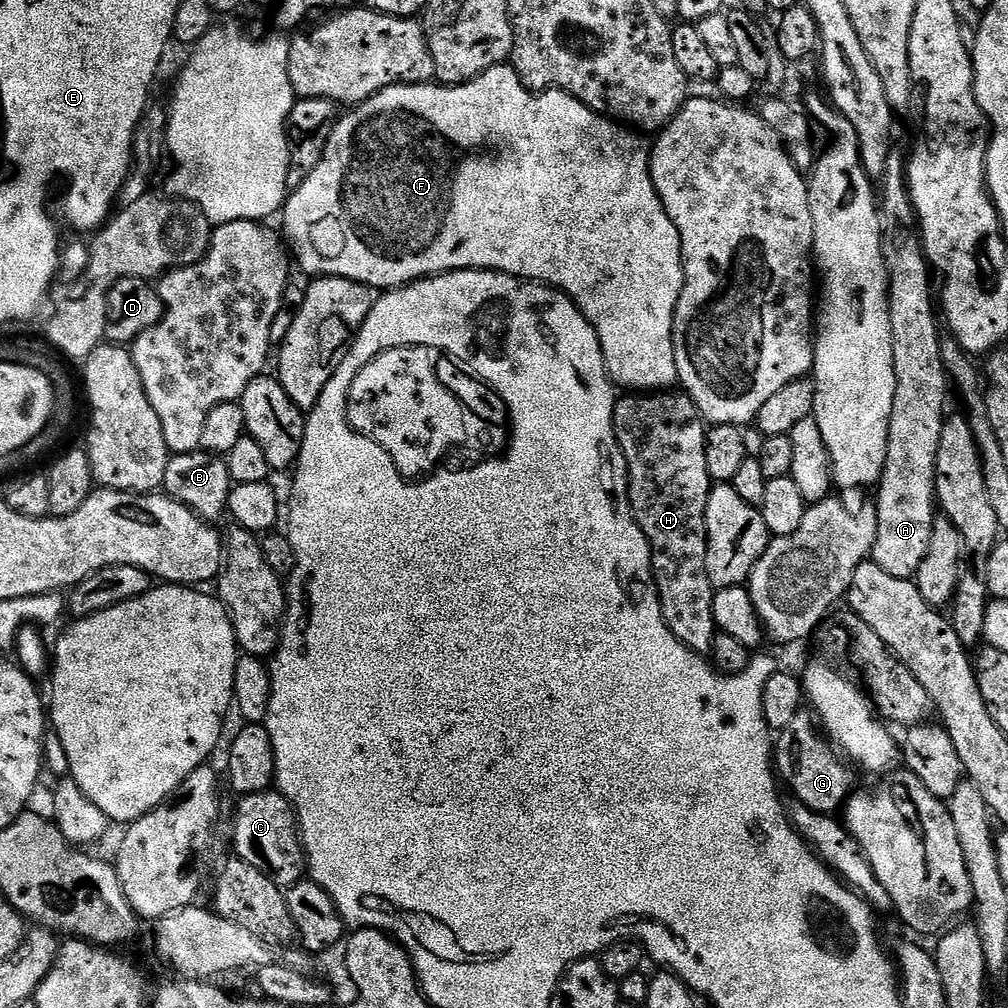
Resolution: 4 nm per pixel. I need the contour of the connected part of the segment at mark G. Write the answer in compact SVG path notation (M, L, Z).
M804 710L799 712L794 722L790 722L790 726L786 726L783 732L779 733L774 744L774 767L779 779L786 788L788 783L789 790L796 795L795 799L799 803L805 804L811 812L830 816L839 813L848 803L849 796L853 795L851 772L853 769L826 739L817 721L811 715L808 717L807 713Z

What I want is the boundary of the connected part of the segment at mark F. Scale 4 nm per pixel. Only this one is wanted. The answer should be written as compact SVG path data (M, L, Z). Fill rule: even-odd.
M508 62L486 70L467 84L395 84L345 112L348 113L337 119L318 166L301 184L291 189L282 209L283 235L294 253L295 263L296 260L300 263L301 270L308 278L334 276L341 280L353 280L373 290L391 290L412 284L415 280L425 280L427 276L440 276L444 272L467 268L504 272L508 276L518 276L521 280L555 288L569 296L594 326L604 351L608 374L619 387L621 384L624 390L668 390L677 383L678 366L672 335L678 298L684 289L680 232L662 206L652 181L649 149L646 144L644 148L635 131L588 108L569 92L545 90L537 94L531 91L520 81L520 75Z

